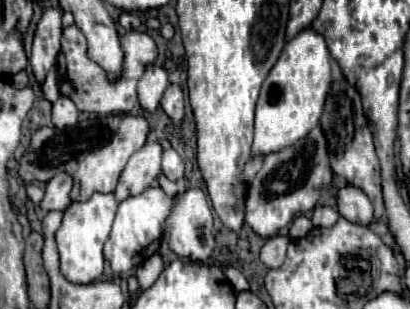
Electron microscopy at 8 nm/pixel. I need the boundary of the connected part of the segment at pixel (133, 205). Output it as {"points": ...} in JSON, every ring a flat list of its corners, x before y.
{"points":[[148,187,144,193,128,197,118,205,110,237,104,243,104,257,110,261,114,273,128,273,158,251,168,211,172,211,172,199,160,187]]}

